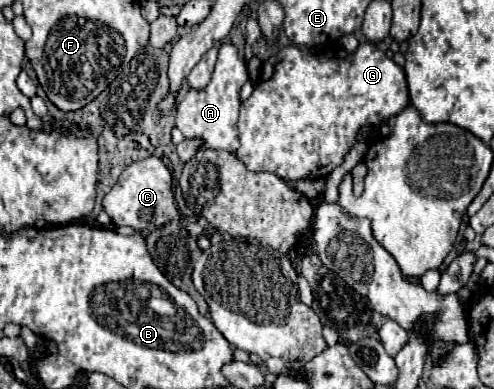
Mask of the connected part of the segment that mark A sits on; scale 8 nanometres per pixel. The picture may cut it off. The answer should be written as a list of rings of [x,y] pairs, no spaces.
[[[222,43],[218,51],[218,61],[212,73],[210,83],[202,91],[188,91],[184,101],[178,107],[176,115],[176,127],[184,133],[184,137],[202,137],[204,147],[202,149],[224,149],[230,153],[236,153],[240,147],[238,141],[238,109],[240,99],[238,91],[248,81],[248,71],[244,61],[238,57],[238,49],[234,43]]]

